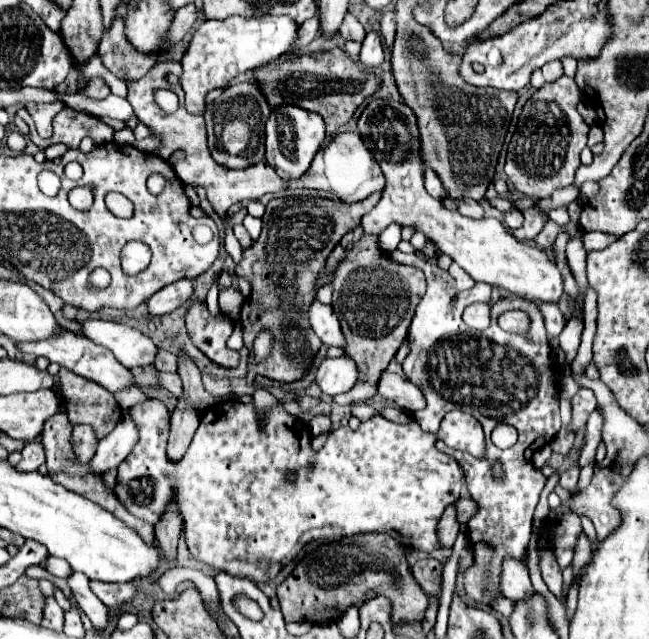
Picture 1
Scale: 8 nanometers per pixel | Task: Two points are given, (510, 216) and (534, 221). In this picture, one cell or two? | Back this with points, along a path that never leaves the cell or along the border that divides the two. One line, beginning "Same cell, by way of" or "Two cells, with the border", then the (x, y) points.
Two cells, with the border (512, 232), (515, 229), (519, 229), (525, 222), (522, 209)

